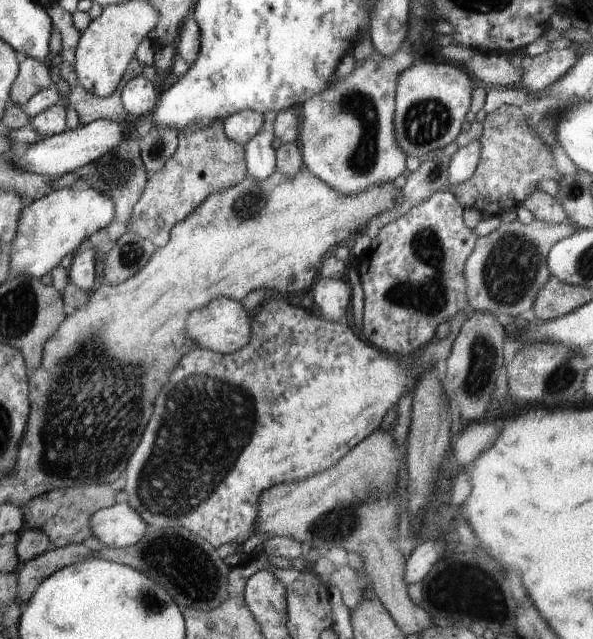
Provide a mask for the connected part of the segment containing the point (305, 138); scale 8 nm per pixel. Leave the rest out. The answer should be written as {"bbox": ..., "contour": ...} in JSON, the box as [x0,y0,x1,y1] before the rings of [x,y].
{"bbox":[297,46,418,195],"contour":[[[401,46],[391,57],[374,50],[365,61],[356,61],[349,77],[336,79],[302,105],[303,127],[297,144],[303,165],[339,195],[359,195],[379,183],[394,181],[409,166],[395,139],[395,92],[399,75],[418,59],[407,46]]]}

